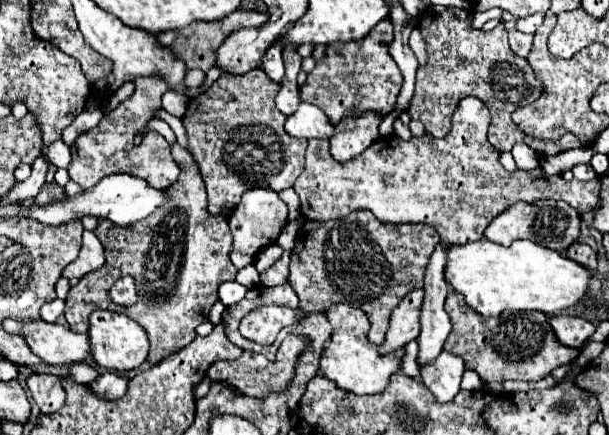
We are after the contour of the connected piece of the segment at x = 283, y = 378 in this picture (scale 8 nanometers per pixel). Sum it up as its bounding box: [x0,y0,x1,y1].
[206,335,310,399]

